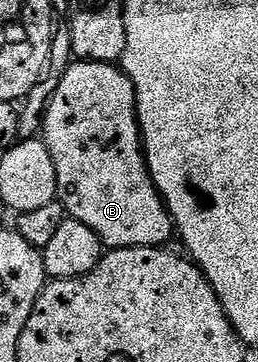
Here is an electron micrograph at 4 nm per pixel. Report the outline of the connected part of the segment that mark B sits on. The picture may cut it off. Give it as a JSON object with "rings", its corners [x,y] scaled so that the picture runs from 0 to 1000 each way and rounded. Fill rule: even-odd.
{"rings":[[[283,169],[283,177],[236,207],[221,243],[205,251],[190,285],[171,298],[167,381],[182,412],[198,423],[198,445],[213,445],[213,478],[221,481],[221,550],[252,572],[256,597],[364,638],[411,685],[450,688],[461,682],[620,682],[636,685],[655,657],[674,657],[678,630],[671,605],[655,597],[655,580],[624,552],[609,530],[609,514],[593,508],[593,492],[562,453],[562,423],[547,403],[547,348],[531,343],[531,260],[512,224],[484,210],[465,182],[430,174],[349,174],[341,169]]]}

